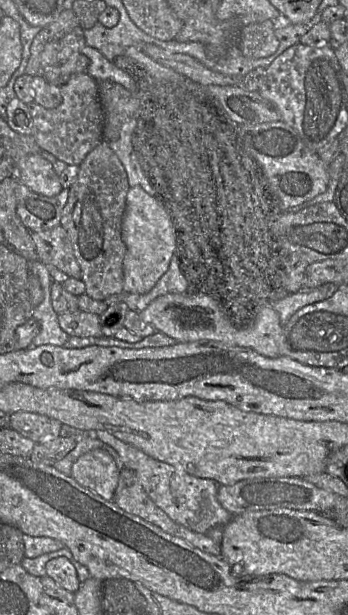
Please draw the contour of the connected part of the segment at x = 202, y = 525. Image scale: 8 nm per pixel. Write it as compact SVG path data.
M97 430L95 436L118 453L124 467L135 472L146 494L174 522L193 532L206 534L210 529L225 526L232 520L233 515L225 510L217 500L220 485L216 481L195 477L180 467L158 461L107 431Z

